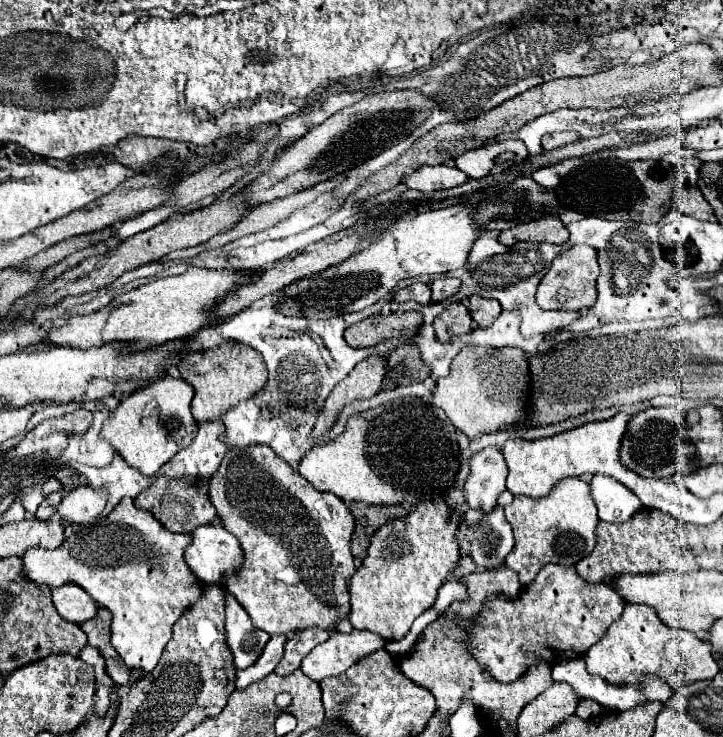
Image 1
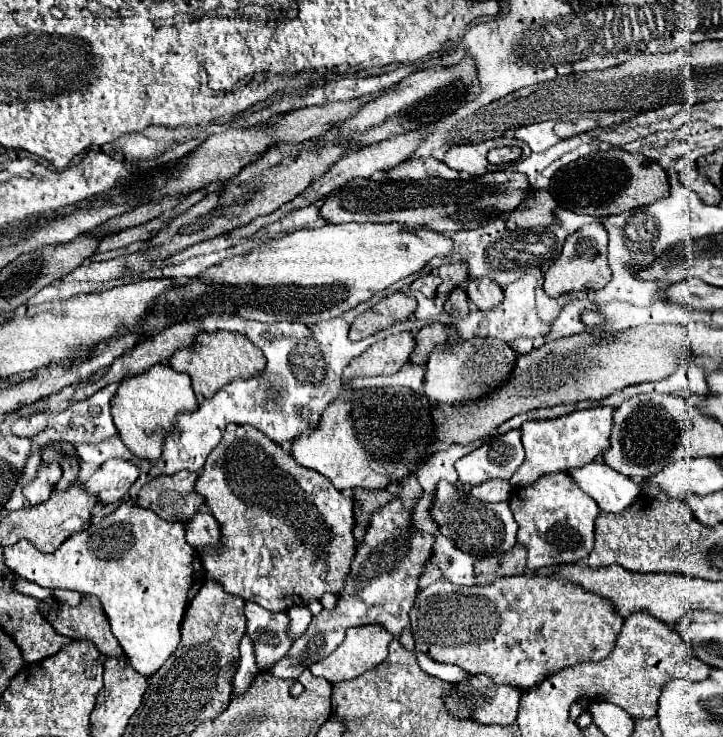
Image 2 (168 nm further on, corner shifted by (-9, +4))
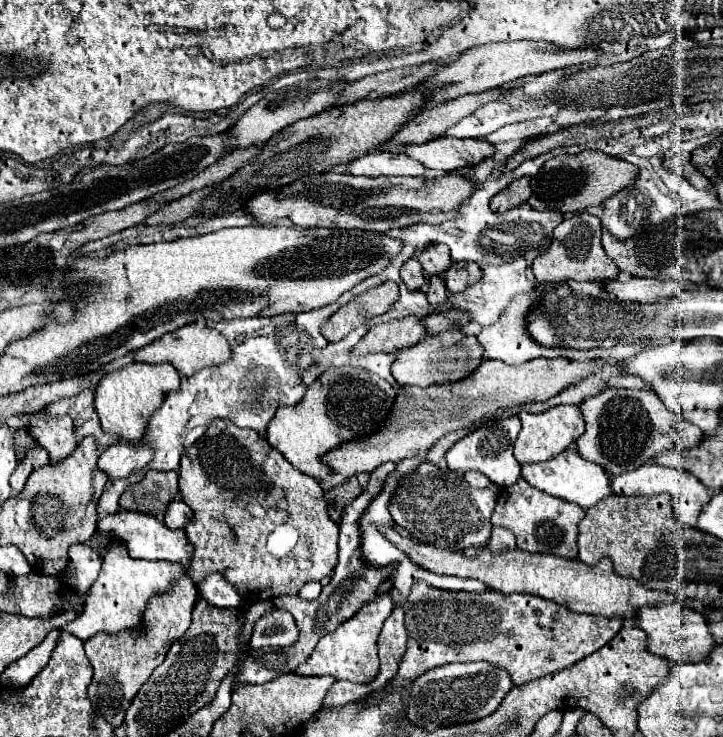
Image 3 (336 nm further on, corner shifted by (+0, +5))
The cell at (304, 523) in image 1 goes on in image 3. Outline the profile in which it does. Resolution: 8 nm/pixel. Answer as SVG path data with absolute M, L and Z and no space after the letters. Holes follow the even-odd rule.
M216 419L216 423L212 423L212 427L208 427L208 431L204 433L204 439L200 439L192 449L184 451L184 455L180 459L180 483L178 485L180 485L180 493L182 493L184 503L194 511L194 521L186 527L186 537L188 537L190 545L194 547L194 553L192 553L192 559L190 559L190 567L188 567L188 577L194 583L200 583L210 573L220 573L220 575L224 575L228 579L228 583L234 585L234 589L238 591L238 595L244 601L258 601L258 599L274 599L274 597L280 597L280 595L296 595L304 583L320 581L322 577L330 575L330 571L334 571L334 567L338 563L338 525L328 515L328 499L326 499L324 489L320 487L320 483L316 479L300 473L290 461L284 459L284 455L278 449L270 447L268 441L264 437L260 437L256 431L236 427L234 423L230 423L226 419ZM282 523L292 525L300 533L300 541L296 543L296 547L292 549L292 553L288 557L278 559L278 557L270 555L270 551L266 549L266 539L268 539L268 533L276 525L282 525Z

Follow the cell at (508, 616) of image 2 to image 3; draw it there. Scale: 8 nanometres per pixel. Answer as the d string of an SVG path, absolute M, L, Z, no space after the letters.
M424 581L412 585L402 609L408 631L406 653L402 655L398 673L392 681L384 689L372 691L364 699L364 705L382 703L392 689L410 689L420 675L446 663L486 661L494 667L506 669L512 683L520 687L528 681L572 667L604 647L622 627L622 619L576 613L530 593L506 595L496 589L486 589L482 593L444 591Z

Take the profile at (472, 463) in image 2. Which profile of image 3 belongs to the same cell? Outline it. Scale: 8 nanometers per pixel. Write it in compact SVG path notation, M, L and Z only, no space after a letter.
M518 417L498 419L498 421L492 421L492 423L484 425L484 427L480 427L478 431L474 431L474 433L466 435L464 439L460 439L446 453L448 469L450 471L460 471L460 473L480 471L500 487L512 485L520 477L520 465L512 455L512 447L514 447L514 441L516 441L518 433L520 433L520 419Z

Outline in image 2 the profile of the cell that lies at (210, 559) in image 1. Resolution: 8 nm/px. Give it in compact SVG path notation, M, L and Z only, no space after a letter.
M201 508L201 512L197 512L197 516L193 516L193 520L185 522L185 530L187 530L185 540L197 550L201 550L205 546L213 546L221 538L219 524L207 508Z

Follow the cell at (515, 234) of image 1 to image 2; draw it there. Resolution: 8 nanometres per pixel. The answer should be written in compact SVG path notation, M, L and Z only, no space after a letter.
M535 190L521 208L515 208L509 218L507 218L507 228L517 230L517 228L545 228L555 222L553 210L557 202L547 190Z

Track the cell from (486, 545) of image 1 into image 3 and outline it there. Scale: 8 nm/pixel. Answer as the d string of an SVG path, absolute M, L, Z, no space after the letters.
M422 463L412 475L404 477L396 489L396 497L390 503L394 521L408 531L412 537L448 551L464 551L468 547L484 547L492 533L492 511L498 499L498 487L492 485L488 491L476 491L468 487L464 479L446 467Z

